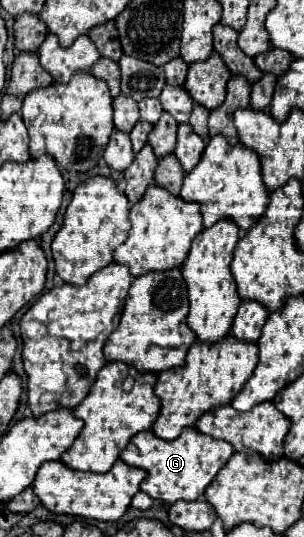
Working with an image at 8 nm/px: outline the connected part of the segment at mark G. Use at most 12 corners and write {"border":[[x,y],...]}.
{"border":[[187,428],[135,434],[121,460],[147,470],[141,490],[197,500],[231,458],[225,440]]}

